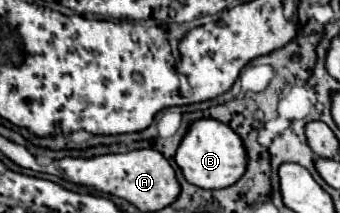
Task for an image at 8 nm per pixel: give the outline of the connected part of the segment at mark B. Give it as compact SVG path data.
M202 118L194 122L188 134L184 136L176 152L176 164L180 166L184 178L190 184L216 190L216 188L228 188L244 176L248 156L246 156L246 146L242 144L242 138L230 126L212 118Z

